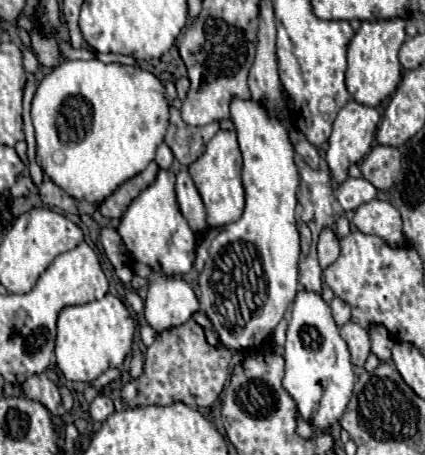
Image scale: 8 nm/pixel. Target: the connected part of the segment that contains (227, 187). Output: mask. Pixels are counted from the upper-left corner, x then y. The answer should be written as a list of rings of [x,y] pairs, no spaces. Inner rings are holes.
[[[219,130],[209,142],[205,152],[189,166],[191,178],[195,180],[195,186],[199,188],[199,194],[203,198],[205,210],[207,210],[207,222],[213,228],[231,224],[239,220],[245,206],[243,186],[241,186],[241,152],[237,144],[237,136],[233,130]]]

